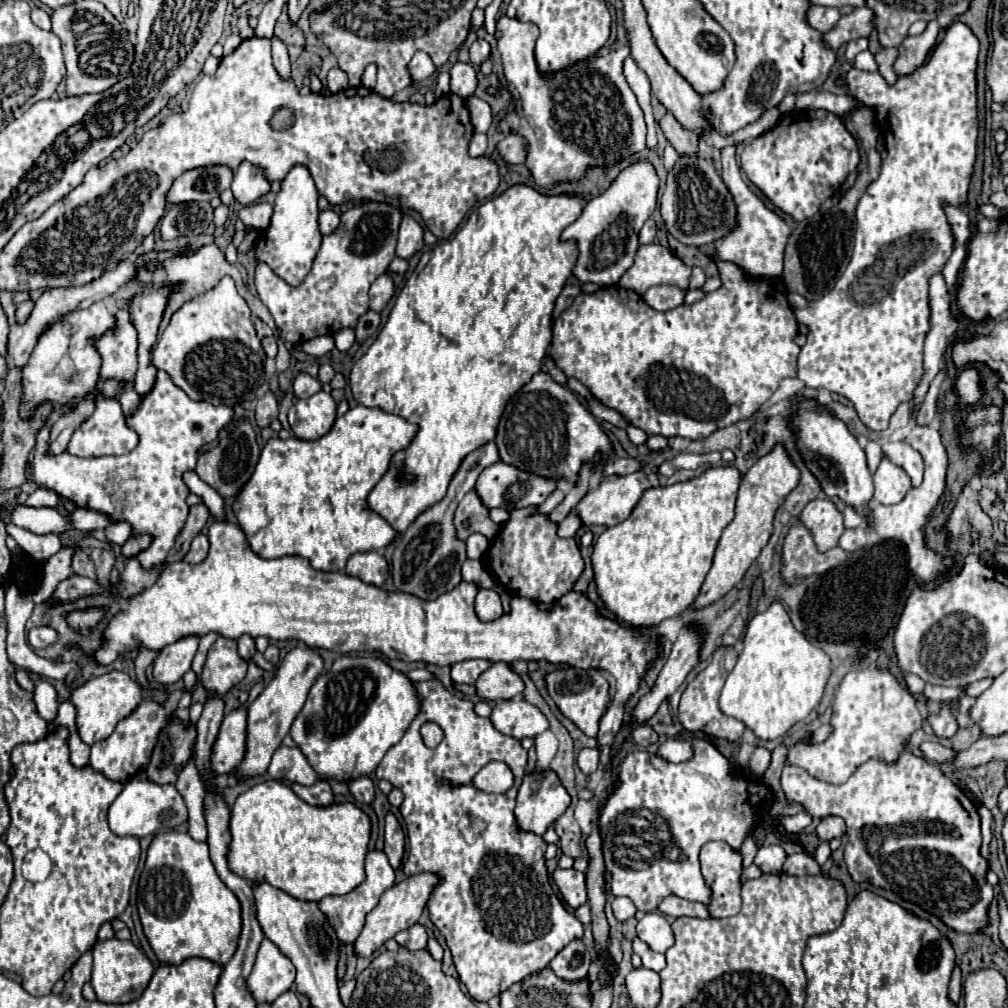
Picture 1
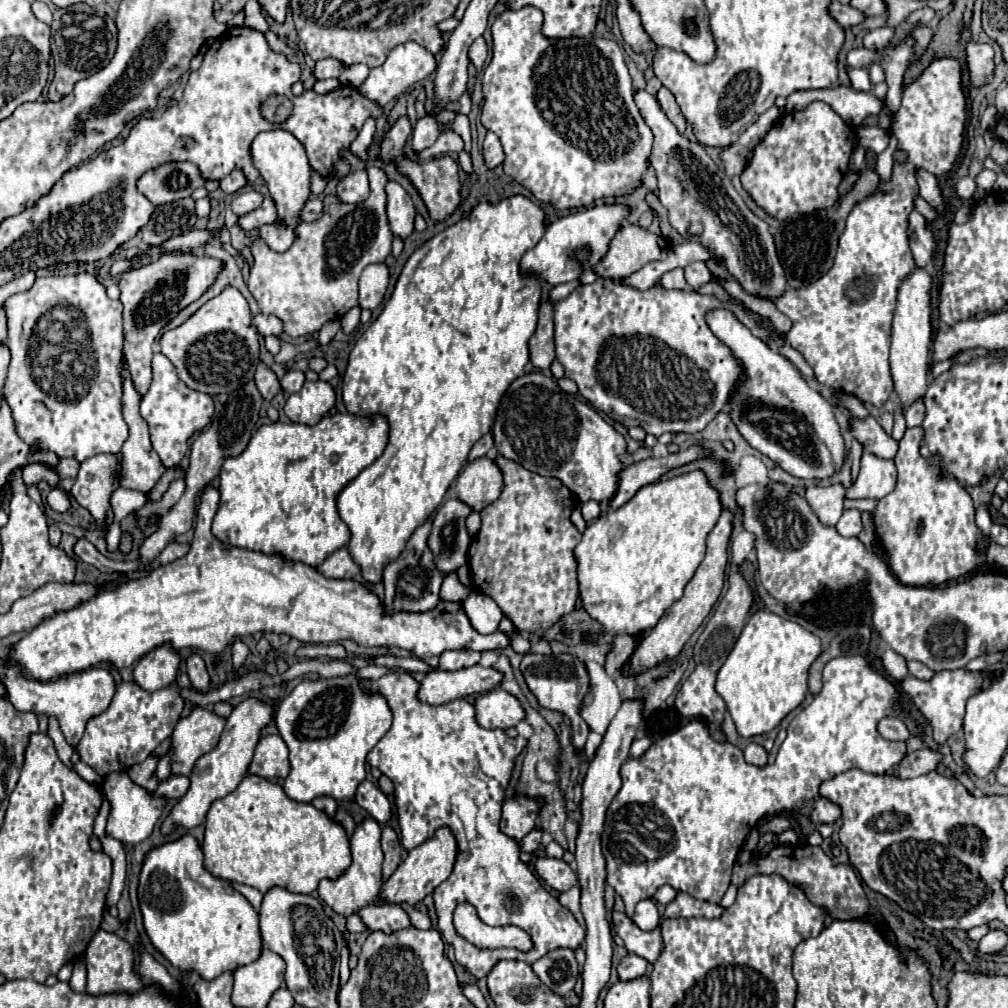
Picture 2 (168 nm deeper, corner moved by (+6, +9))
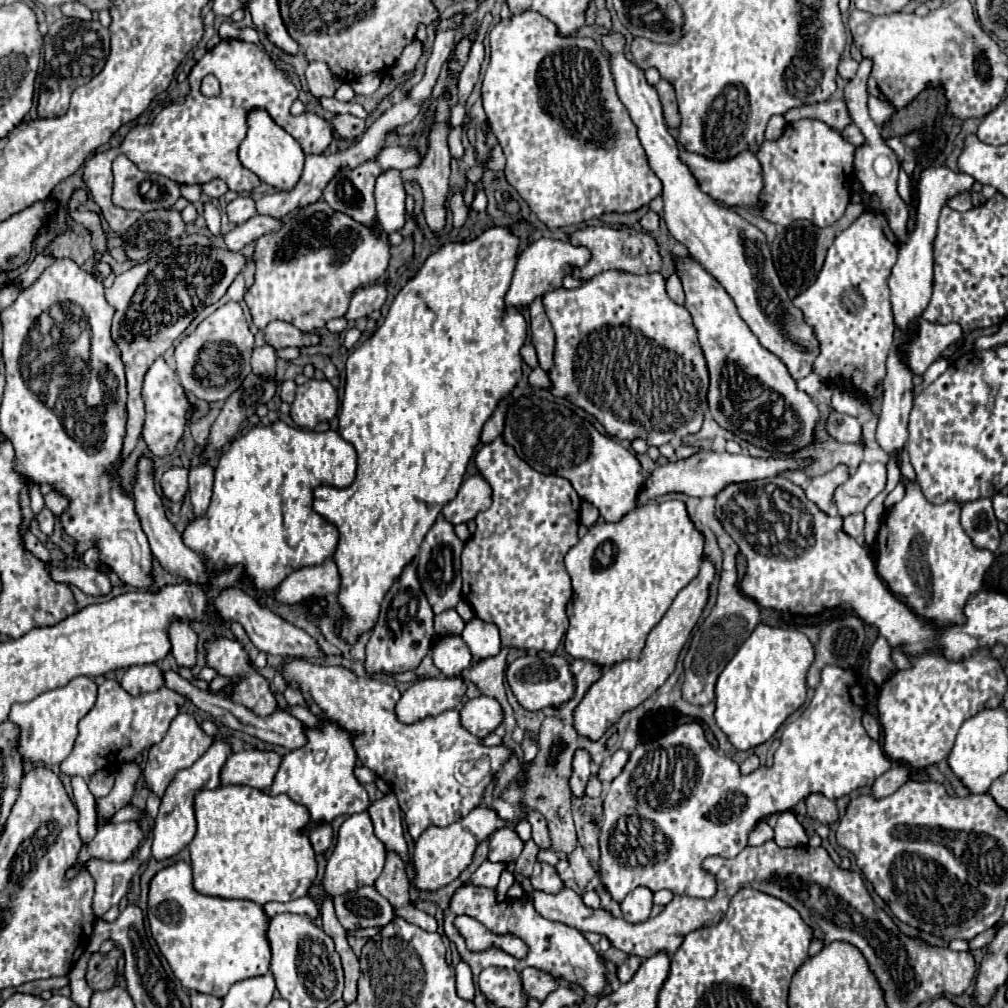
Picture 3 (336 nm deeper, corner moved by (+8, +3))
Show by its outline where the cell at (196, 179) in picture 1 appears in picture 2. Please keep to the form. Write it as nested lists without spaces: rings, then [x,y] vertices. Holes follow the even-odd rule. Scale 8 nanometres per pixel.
[[[172,162],[152,172],[146,172],[140,178],[140,192],[156,206],[168,204],[186,196],[192,196],[192,190],[204,186],[206,180],[202,178],[200,170],[192,162]]]

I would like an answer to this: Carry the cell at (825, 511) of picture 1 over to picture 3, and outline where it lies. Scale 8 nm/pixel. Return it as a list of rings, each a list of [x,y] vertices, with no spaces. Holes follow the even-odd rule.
[[[838,464],[836,468],[828,470],[822,476],[812,478],[810,486],[806,488],[806,496],[826,514],[830,516],[838,516],[838,510],[834,506],[834,490],[846,482],[848,478],[848,468],[844,464]]]

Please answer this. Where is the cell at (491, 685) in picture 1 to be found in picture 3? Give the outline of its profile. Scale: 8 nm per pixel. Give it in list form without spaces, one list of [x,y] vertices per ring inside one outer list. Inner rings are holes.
[[[426,678],[402,694],[394,712],[402,724],[414,724],[418,718],[422,720],[458,708],[464,692],[462,678]]]

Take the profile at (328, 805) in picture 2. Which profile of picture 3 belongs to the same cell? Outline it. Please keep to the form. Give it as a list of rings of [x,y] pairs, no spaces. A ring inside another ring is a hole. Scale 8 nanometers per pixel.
[[[322,824],[322,826],[314,828],[308,834],[308,840],[310,840],[312,848],[314,848],[314,854],[326,852],[326,848],[332,844],[332,828],[330,828],[330,824]]]

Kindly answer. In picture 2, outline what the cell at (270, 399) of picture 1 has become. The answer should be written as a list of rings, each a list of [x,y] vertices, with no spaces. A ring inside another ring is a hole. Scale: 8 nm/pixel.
[[[260,362],[258,368],[256,368],[254,382],[256,382],[256,386],[258,386],[258,390],[260,390],[262,398],[264,398],[264,402],[272,402],[272,398],[282,390],[282,386],[280,386],[276,374],[274,374],[270,368],[266,368],[262,362]]]

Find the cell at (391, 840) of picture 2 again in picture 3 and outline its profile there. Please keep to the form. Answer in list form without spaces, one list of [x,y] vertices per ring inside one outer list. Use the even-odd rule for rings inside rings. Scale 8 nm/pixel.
[[[388,852],[384,872],[382,872],[380,878],[374,882],[374,888],[376,888],[382,896],[388,898],[388,902],[400,912],[402,918],[406,918],[406,920],[418,924],[420,928],[424,928],[424,930],[428,930],[428,932],[436,932],[436,928],[438,928],[436,920],[434,920],[430,914],[422,912],[422,910],[418,910],[418,908],[414,908],[414,906],[410,904],[410,894],[408,894],[408,890],[410,890],[410,880],[408,880],[408,876],[406,876],[406,866],[404,866],[404,862],[398,858],[398,854]]]

